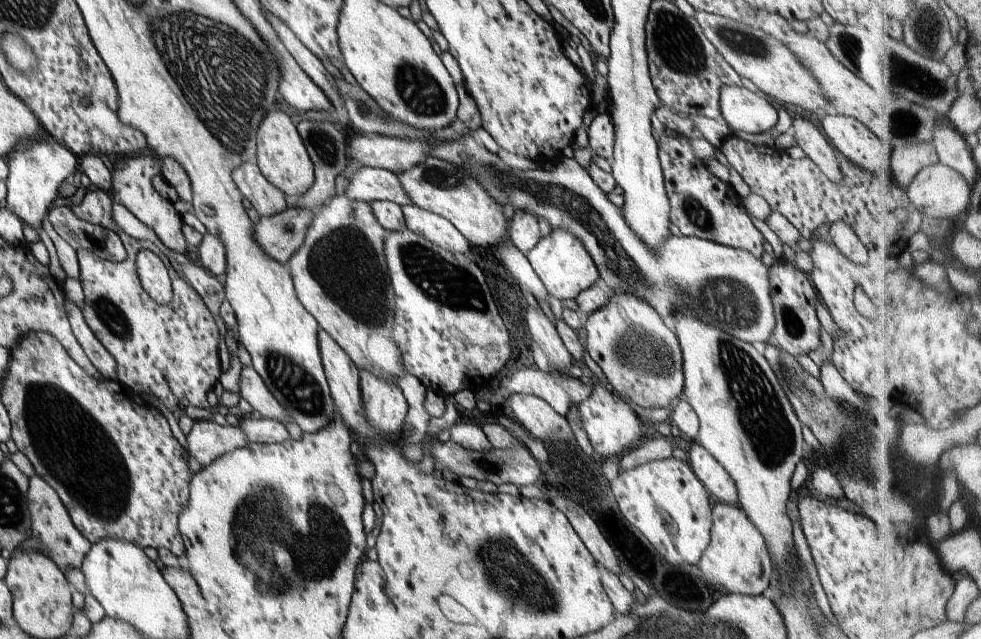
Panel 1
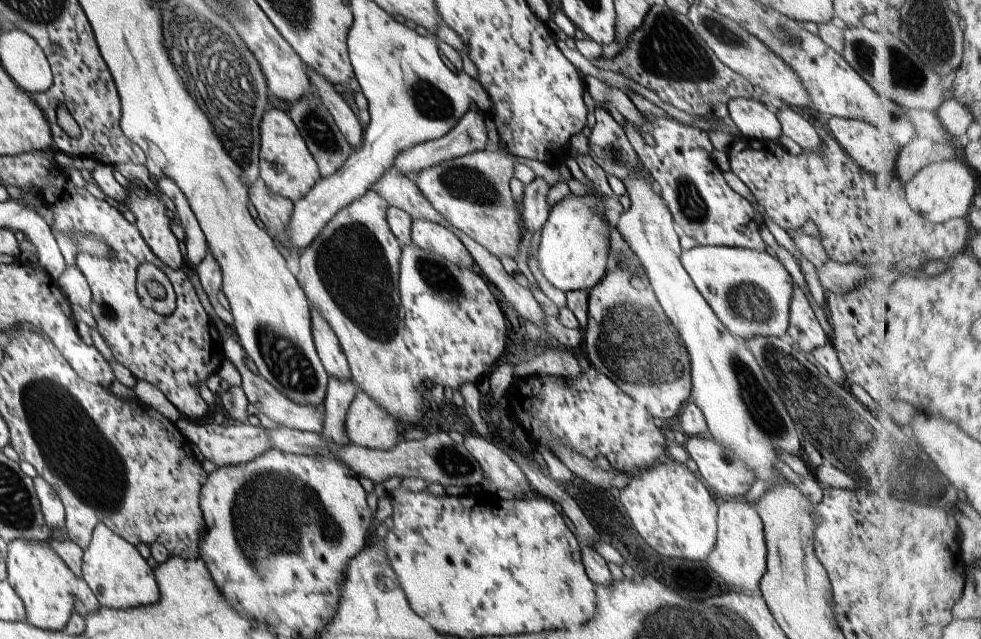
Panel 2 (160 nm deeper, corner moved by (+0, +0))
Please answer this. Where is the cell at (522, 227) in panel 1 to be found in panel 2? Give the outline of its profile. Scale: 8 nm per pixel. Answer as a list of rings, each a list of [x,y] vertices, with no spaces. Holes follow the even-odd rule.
[[[536,176],[531,184],[524,186],[524,200],[520,214],[523,232],[532,234],[541,230],[551,212],[546,201],[551,186],[540,176]]]

